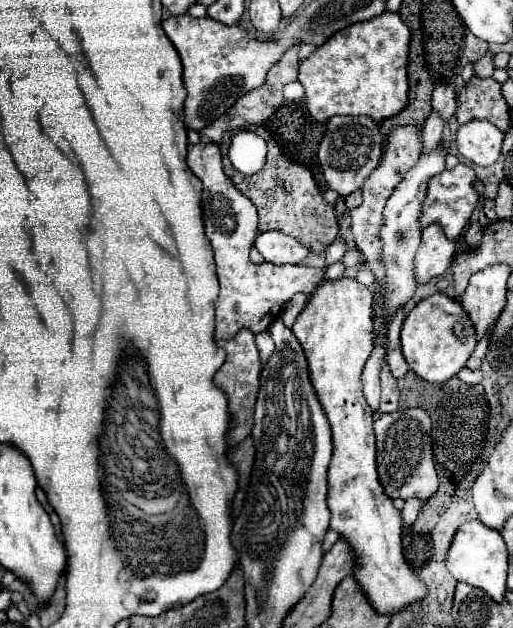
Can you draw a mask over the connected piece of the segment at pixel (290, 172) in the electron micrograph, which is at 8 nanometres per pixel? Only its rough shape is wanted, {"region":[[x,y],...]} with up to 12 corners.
{"region":[[263,127],[267,161],[255,175],[229,163],[227,177],[259,211],[279,229],[311,253],[339,231],[311,171],[291,163]]}

